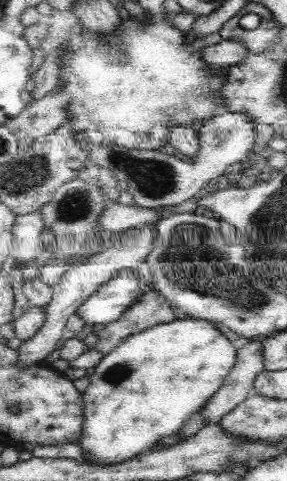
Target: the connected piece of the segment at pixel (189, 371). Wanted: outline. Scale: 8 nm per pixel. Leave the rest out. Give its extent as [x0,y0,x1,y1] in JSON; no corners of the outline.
[79,314,237,464]

